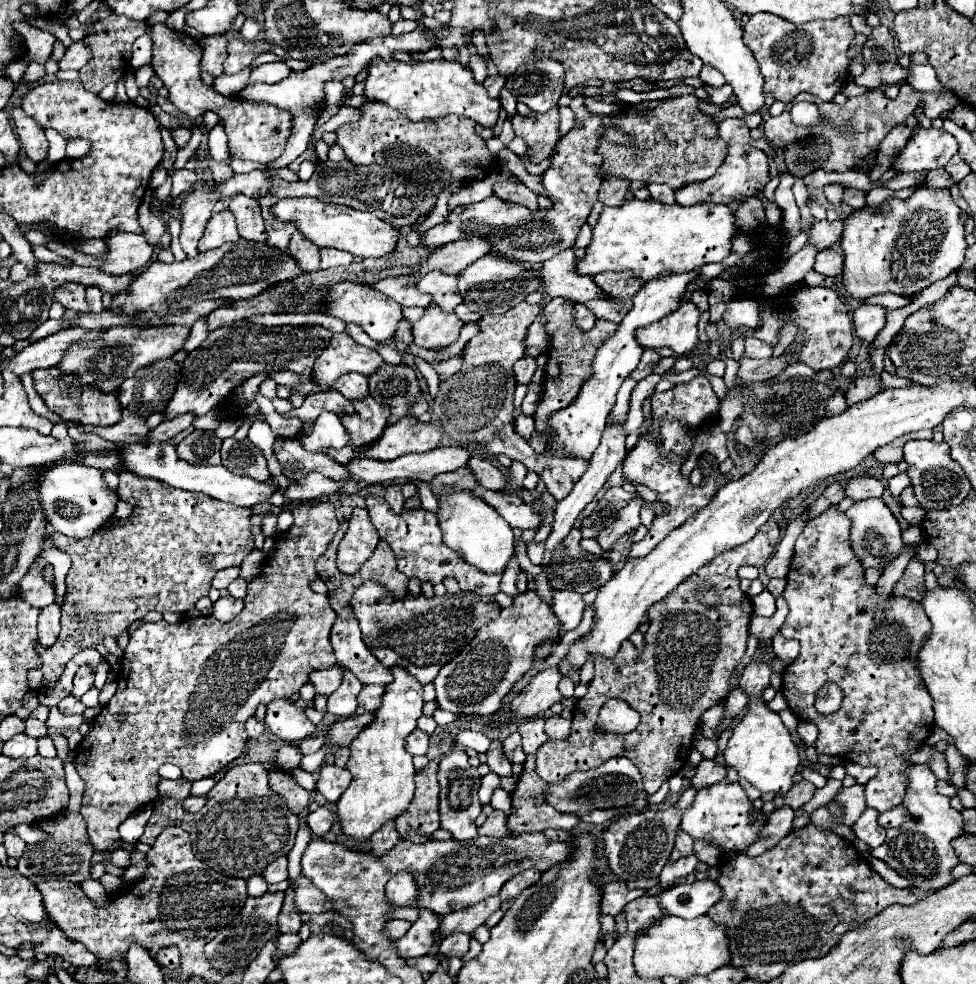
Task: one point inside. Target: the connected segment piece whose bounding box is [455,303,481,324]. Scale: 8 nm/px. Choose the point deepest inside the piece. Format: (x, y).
(467, 316)

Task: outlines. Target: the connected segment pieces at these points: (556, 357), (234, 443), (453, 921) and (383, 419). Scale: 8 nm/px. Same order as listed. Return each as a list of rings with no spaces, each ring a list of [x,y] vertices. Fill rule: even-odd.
[[[553,298],[541,308],[541,316],[545,316],[545,330],[549,336],[549,350],[547,350],[547,364],[545,364],[545,380],[543,380],[543,392],[541,400],[535,412],[535,432],[545,432],[549,438],[547,430],[547,416],[555,410],[561,410],[571,404],[571,400],[577,396],[581,382],[591,374],[589,364],[593,360],[595,350],[617,330],[617,324],[613,322],[595,322],[591,332],[581,332],[575,326],[573,318],[573,304],[565,298]]]
[[[237,438],[223,440],[221,464],[229,472],[235,472],[237,476],[251,476],[261,482],[267,482],[271,478],[263,454],[247,438],[245,440],[237,440]]]
[[[491,896],[471,908],[465,908],[465,910],[459,910],[459,912],[451,912],[447,916],[441,918],[441,924],[439,924],[439,930],[437,930],[437,938],[443,940],[445,936],[451,936],[455,932],[463,932],[467,936],[473,936],[473,932],[485,924],[485,920],[495,912],[499,910],[501,906],[501,900],[499,896]]]
[[[367,396],[365,400],[355,400],[355,414],[341,414],[341,422],[347,428],[347,432],[351,434],[351,444],[341,448],[341,450],[331,450],[329,456],[341,464],[341,460],[351,460],[355,448],[371,444],[373,440],[377,440],[377,436],[381,436],[383,428],[387,426],[387,416],[389,416],[389,408],[377,404],[371,396]]]

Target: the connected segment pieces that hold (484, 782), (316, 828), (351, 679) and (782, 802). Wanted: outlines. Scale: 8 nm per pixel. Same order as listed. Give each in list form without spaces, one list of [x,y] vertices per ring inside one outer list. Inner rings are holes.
[[[489,772],[487,776],[481,778],[481,788],[479,788],[481,804],[489,804],[489,798],[497,786],[499,786],[499,776],[495,772]]]
[[[319,806],[317,810],[307,814],[307,824],[315,836],[325,836],[331,830],[333,822],[335,822],[335,812],[331,812],[327,806]]]
[[[337,664],[337,668],[341,668],[343,680],[341,680],[339,690],[335,690],[329,696],[327,712],[335,714],[335,716],[341,716],[341,718],[347,718],[347,716],[353,716],[355,710],[357,710],[357,694],[359,694],[363,684],[355,678],[355,674],[351,670],[347,670],[347,668],[339,666],[339,664]]]
[[[801,780],[799,784],[793,784],[793,788],[791,788],[789,792],[775,796],[773,804],[775,804],[777,808],[779,808],[779,806],[791,806],[793,810],[799,810],[805,802],[811,800],[813,792],[815,792],[815,786],[813,786],[811,782],[807,782],[807,780]]]

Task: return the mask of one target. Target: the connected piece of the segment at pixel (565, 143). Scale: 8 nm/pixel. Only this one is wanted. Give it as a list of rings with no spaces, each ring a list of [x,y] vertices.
[[[575,96],[569,104],[575,114],[573,128],[559,140],[555,154],[551,156],[551,164],[541,176],[547,198],[551,200],[551,208],[537,208],[531,212],[521,204],[503,204],[497,196],[489,196],[477,204],[469,204],[465,208],[455,208],[449,214],[447,224],[437,224],[427,230],[421,238],[425,246],[439,246],[467,236],[487,236],[491,240],[491,254],[519,260],[519,262],[547,262],[557,256],[561,250],[567,250],[575,244],[579,228],[585,224],[591,208],[597,200],[597,192],[601,186],[599,164],[603,164],[603,156],[599,156],[599,136],[605,126],[611,124],[611,114],[591,114],[583,104],[581,96]]]

